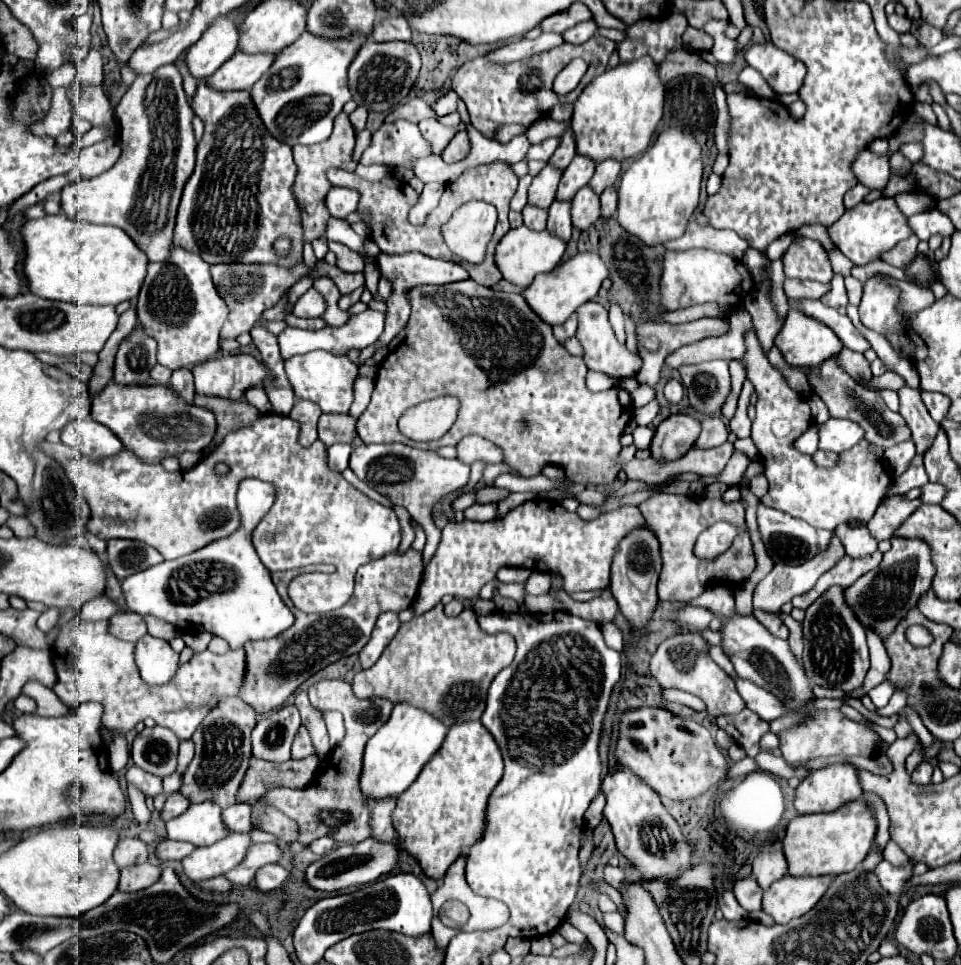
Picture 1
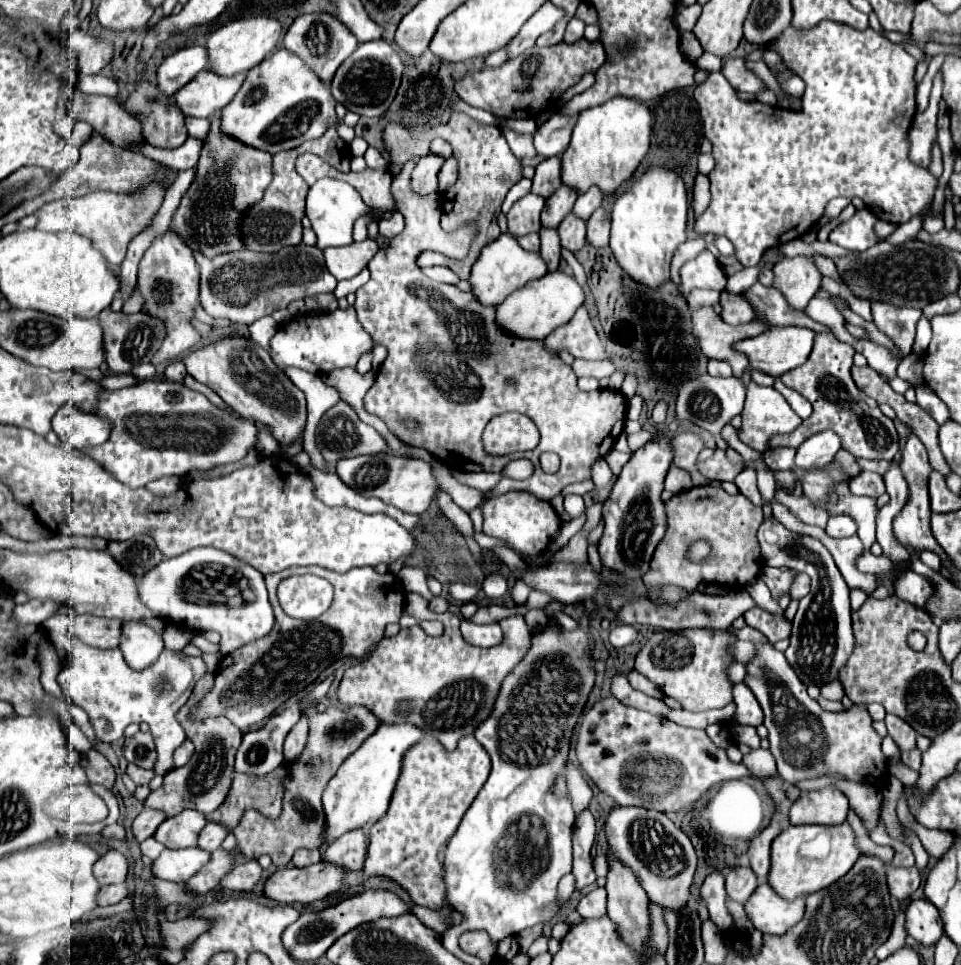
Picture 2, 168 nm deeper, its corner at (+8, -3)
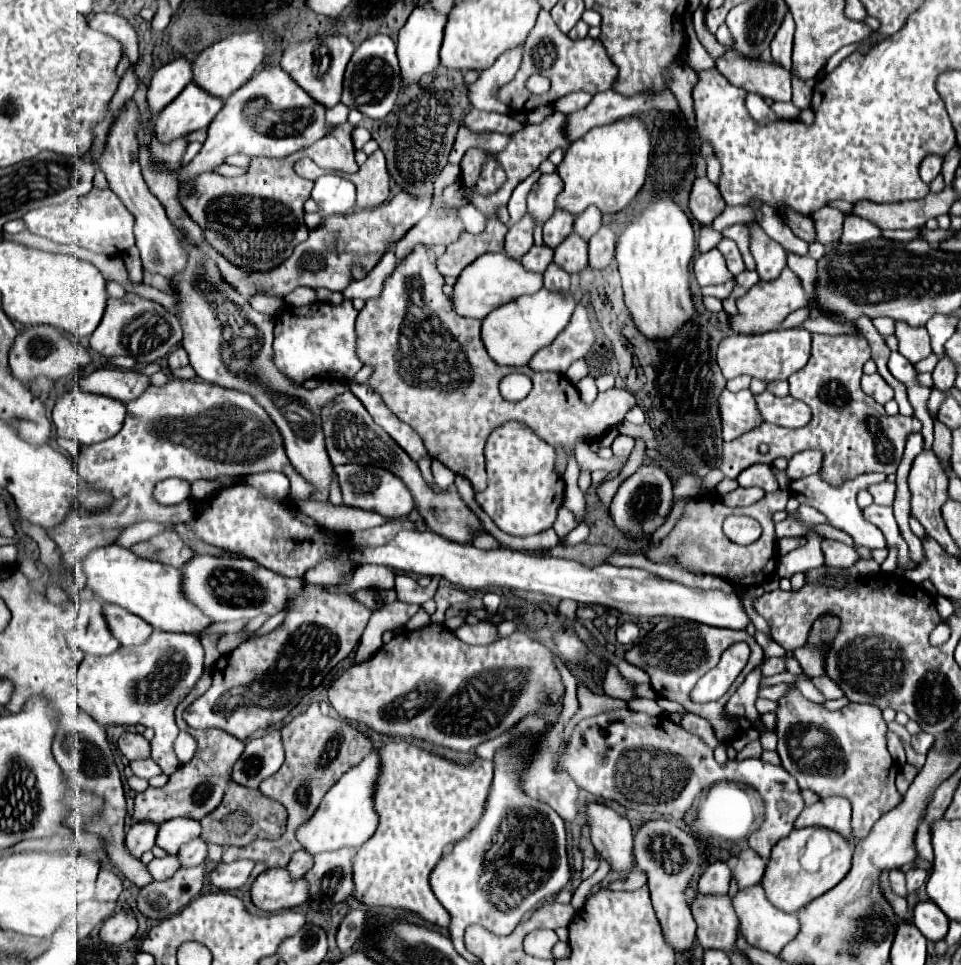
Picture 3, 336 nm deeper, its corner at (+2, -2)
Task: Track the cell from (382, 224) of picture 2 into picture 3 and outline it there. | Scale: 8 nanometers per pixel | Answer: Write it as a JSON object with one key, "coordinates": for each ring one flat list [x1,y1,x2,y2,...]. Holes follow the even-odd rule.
{"coordinates":[[471,204,460,208,458,210,459,217,463,221,463,224,466,228,466,231,478,234,483,231,486,226,487,219,484,215,482,215,475,207],[477,214,481,214,485,220,483,220,483,224,481,222,477,222]]}

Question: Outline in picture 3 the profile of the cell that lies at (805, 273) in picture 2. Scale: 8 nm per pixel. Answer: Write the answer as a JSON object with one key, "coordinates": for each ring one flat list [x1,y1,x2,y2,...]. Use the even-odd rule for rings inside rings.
{"coordinates":[[783,268,779,278,771,280,771,282,759,282,751,290,747,290,747,294,743,294,743,298,739,298,737,314,729,316,729,326,737,334,771,332,785,320,787,314,791,314,793,310,803,308,803,306,807,306,807,296,801,286,801,280,789,268]]}

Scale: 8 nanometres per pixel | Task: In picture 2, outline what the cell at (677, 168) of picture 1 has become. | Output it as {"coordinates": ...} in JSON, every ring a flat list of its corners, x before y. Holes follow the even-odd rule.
{"coordinates":[[649,165,643,175,635,175,619,195,611,213,611,251,619,265,639,283,659,287,669,279,671,257,687,235,687,187,677,171,665,165]]}

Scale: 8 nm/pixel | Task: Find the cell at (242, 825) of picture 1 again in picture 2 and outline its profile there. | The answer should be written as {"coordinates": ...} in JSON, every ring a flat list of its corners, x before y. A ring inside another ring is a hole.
{"coordinates":[[209,821,203,831,199,833,199,847,207,849,207,851,215,851,221,847,223,839,227,837,227,827,223,823,217,823,217,821]]}

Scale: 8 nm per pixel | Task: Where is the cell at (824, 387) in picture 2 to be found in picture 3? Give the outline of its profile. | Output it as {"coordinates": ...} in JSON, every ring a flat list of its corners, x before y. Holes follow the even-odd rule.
{"coordinates":[[813,334,811,338,813,348,809,362,789,378,791,396,801,398,807,406,811,406,811,422,797,430,763,424,737,440,725,442,721,472,727,478,737,478,737,474,751,464,771,464,779,456,789,460,795,452,803,450,819,450,823,454,823,470,819,470,819,476,827,478,831,486,839,486,845,478,857,478,867,472,897,472,907,436,919,432,921,422,915,416,887,416,883,406,861,390,861,368,871,358,869,342,863,336],[761,444,767,444,767,452,761,452]]}

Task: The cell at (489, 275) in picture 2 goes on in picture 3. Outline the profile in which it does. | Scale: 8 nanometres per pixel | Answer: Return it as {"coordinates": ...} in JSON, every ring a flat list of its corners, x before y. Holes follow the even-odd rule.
{"coordinates":[[491,252,491,254,483,254,481,258,477,258,471,266,467,266,467,270,463,270,463,274,459,274,453,286,451,302,459,316,483,320,497,306,511,302,523,294,535,294,537,290,541,290,541,286,543,286,541,274,527,272,521,266,521,262,507,258,503,252,497,252,497,254]]}

